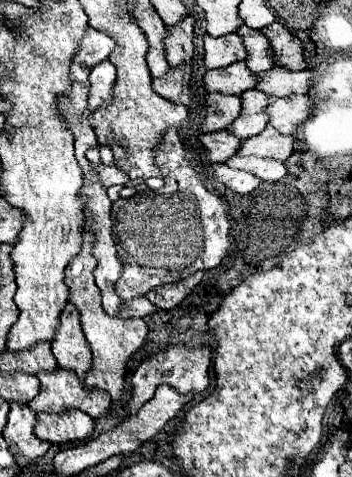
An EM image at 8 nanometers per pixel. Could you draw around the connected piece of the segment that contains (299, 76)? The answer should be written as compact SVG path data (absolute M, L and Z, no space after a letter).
M274 66L274 70L258 74L258 86L254 86L254 90L262 90L264 94L276 98L288 98L290 94L306 94L314 76L316 74L310 70L290 72L286 68Z

